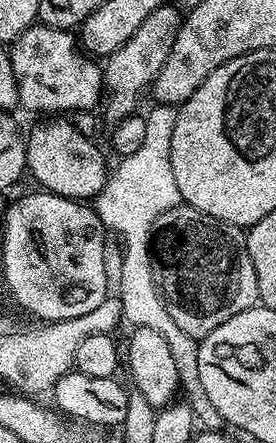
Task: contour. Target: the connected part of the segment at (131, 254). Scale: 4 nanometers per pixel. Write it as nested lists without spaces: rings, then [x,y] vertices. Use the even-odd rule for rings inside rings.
[[[159,104],[151,113],[146,113],[145,138],[135,153],[122,157],[119,165],[114,165],[107,184],[93,200],[96,214],[101,218],[108,233],[116,232],[123,243],[123,261],[119,264],[119,280],[123,283],[123,304],[127,307],[128,325],[145,330],[154,330],[169,342],[169,354],[177,362],[179,383],[201,384],[197,374],[197,354],[199,341],[194,340],[185,330],[180,330],[177,322],[163,305],[163,296],[155,285],[153,259],[153,233],[157,218],[165,210],[180,207],[177,181],[173,179],[173,126],[177,126],[177,111],[170,104]]]

